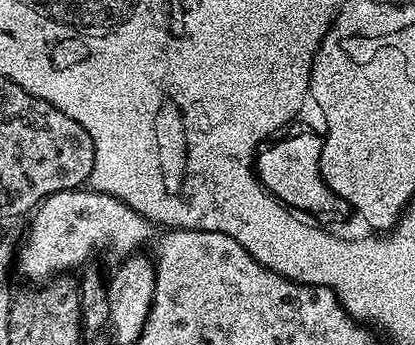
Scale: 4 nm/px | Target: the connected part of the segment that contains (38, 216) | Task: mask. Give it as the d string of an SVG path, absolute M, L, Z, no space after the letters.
M89 187L53 193L33 210L30 219L26 242L16 253L17 272L19 269L30 283L45 283L74 271L70 269L81 270L87 264L85 261L101 249L110 248L118 259L125 259L136 249L134 229L147 228L148 225L145 218L128 207L128 203L112 195L95 193Z

